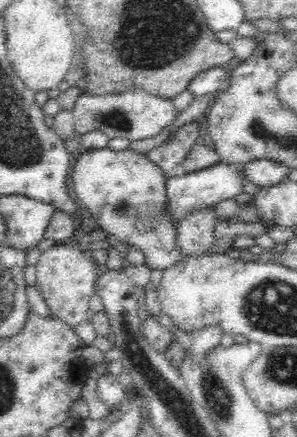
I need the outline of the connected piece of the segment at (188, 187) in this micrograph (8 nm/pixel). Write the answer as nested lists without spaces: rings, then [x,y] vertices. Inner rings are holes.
[[[216,162],[212,167],[204,167],[198,171],[192,171],[183,177],[172,177],[167,182],[168,194],[170,200],[170,212],[174,215],[174,220],[180,221],[181,217],[189,214],[191,211],[205,208],[240,195],[244,191],[244,183],[247,176],[245,167],[239,167],[239,164]]]

